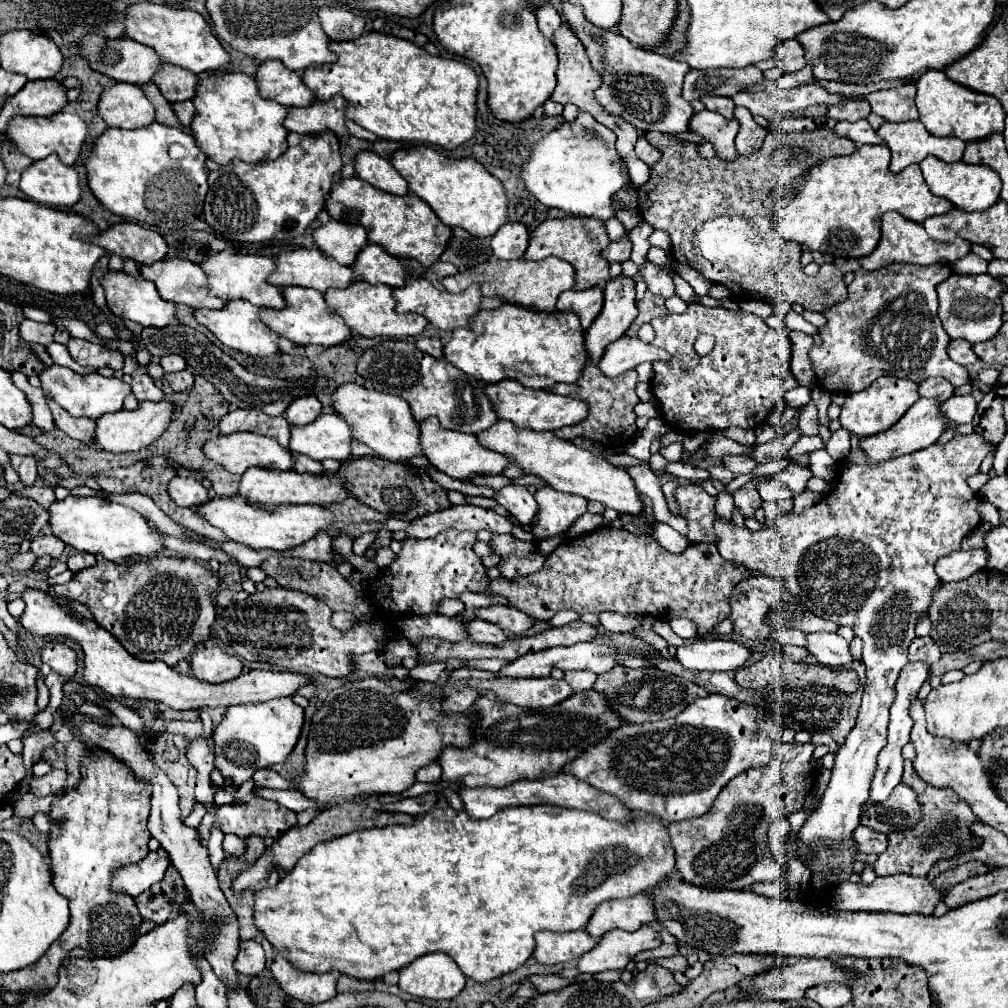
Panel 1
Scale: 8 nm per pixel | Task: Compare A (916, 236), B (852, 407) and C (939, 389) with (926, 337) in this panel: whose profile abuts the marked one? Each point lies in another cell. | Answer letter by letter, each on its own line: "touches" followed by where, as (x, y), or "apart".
A: touches (903, 263)
B: touches (880, 377)
C: touches (941, 377)

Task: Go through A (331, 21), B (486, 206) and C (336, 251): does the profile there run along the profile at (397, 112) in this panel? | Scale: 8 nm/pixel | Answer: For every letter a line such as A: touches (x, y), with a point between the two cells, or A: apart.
A: touches (349, 40)
B: touches (427, 144)
C: apart

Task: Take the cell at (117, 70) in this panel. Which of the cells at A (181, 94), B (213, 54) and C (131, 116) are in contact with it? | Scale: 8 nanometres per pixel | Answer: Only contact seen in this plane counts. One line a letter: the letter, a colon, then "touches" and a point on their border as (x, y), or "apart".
A: touches (155, 72)
B: touches (146, 45)
C: touches (129, 83)

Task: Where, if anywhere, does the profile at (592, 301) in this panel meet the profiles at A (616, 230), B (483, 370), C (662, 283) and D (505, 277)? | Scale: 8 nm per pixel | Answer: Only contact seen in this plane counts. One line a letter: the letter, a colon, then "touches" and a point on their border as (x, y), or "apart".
A: apart
B: touches (575, 315)
C: apart
D: touches (558, 297)

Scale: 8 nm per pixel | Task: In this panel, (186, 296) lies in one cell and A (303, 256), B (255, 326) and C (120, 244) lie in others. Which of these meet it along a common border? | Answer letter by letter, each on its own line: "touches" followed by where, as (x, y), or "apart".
A: apart
B: touches (212, 308)
C: touches (154, 261)

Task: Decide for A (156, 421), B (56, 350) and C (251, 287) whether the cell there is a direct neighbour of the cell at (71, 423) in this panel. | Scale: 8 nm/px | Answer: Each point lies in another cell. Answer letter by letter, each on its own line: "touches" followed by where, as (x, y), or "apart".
A: touches (92, 431)
B: apart
C: apart

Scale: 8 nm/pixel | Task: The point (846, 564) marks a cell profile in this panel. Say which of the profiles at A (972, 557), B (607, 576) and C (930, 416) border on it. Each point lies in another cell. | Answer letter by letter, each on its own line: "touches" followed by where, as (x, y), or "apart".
A: touches (937, 559)
B: touches (731, 561)
C: touches (892, 457)

